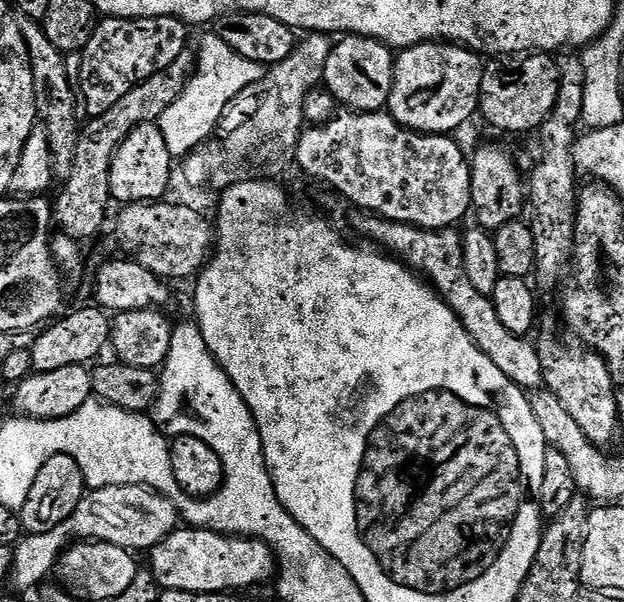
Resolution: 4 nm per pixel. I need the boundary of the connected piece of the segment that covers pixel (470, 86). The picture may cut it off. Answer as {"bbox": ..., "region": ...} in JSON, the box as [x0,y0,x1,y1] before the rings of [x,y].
{"bbox":[386,41,485,135],"region":[[[429,41],[413,47],[403,48],[395,56],[393,69],[393,87],[386,92],[387,110],[410,131],[425,135],[448,135],[456,133],[460,126],[473,114],[477,114],[480,105],[480,90],[485,64],[480,63],[481,56],[467,45],[457,45],[452,41]]]}

